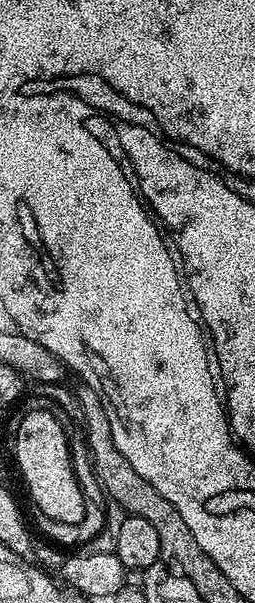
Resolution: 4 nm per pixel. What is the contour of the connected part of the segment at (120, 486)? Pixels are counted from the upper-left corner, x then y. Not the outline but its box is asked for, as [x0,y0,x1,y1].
[80,407,221,581]

